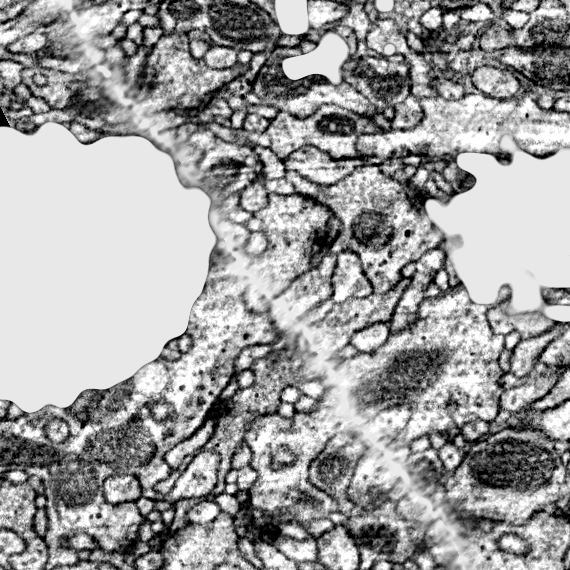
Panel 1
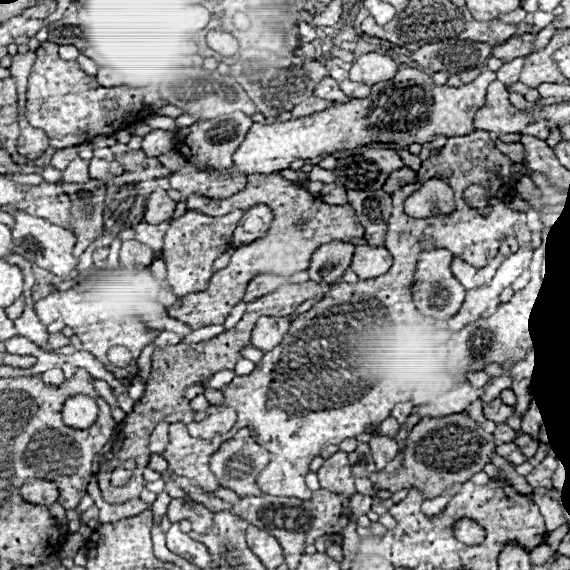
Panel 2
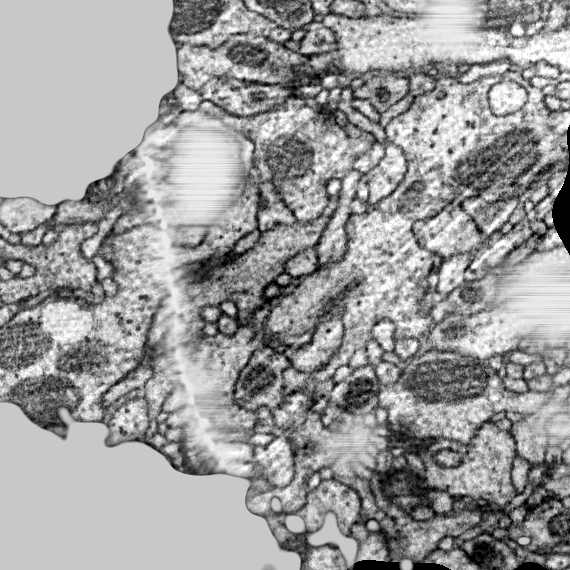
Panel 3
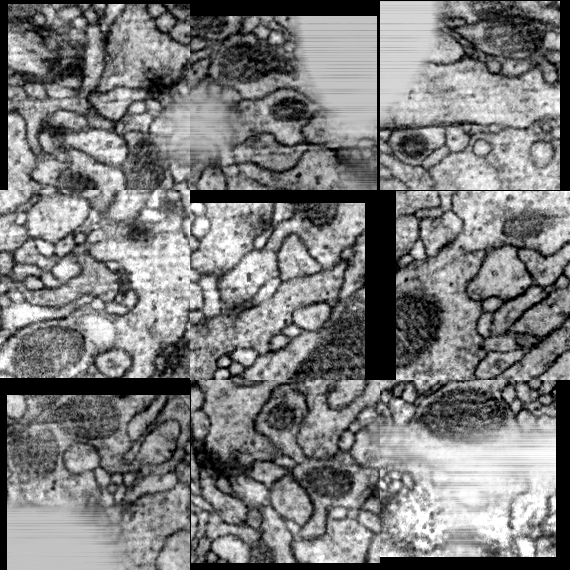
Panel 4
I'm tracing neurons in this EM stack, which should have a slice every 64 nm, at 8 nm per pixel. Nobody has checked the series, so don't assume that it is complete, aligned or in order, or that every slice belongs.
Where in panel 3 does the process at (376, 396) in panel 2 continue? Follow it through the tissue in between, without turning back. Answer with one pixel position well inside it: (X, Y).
(455, 148)

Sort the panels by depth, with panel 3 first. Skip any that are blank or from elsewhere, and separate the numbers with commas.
3, 1, 4, 2

